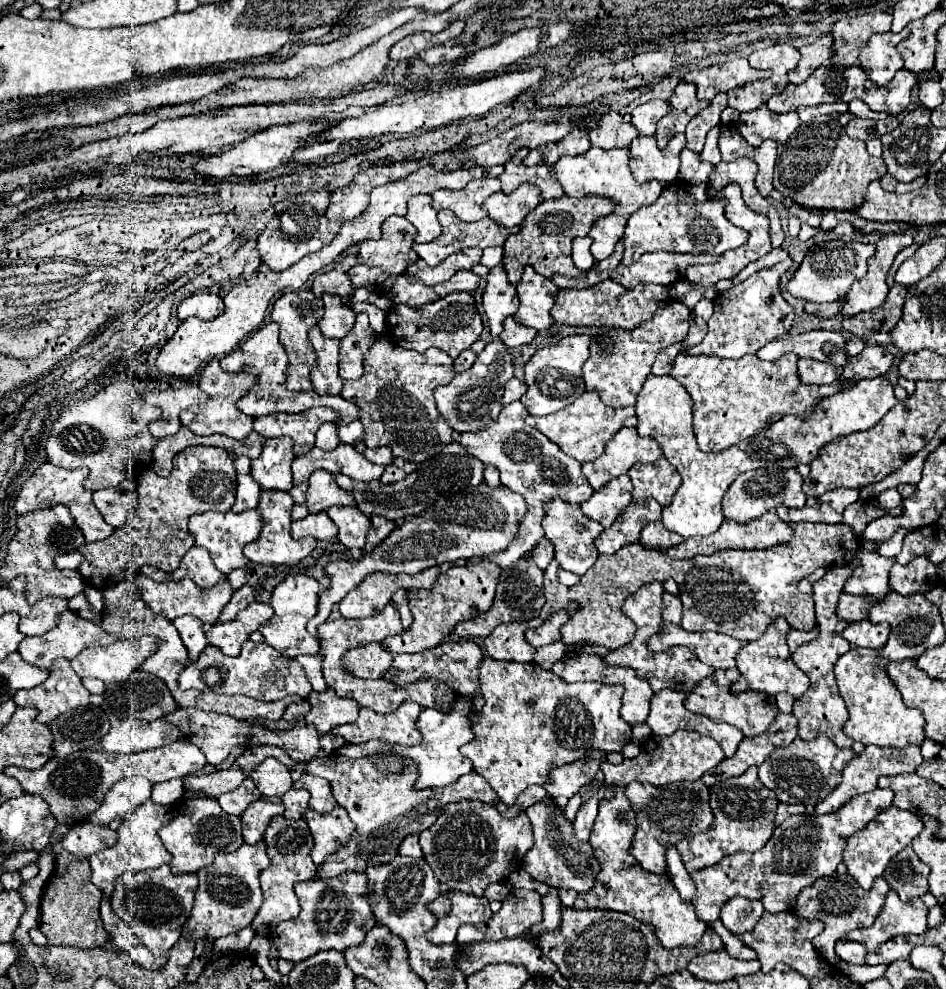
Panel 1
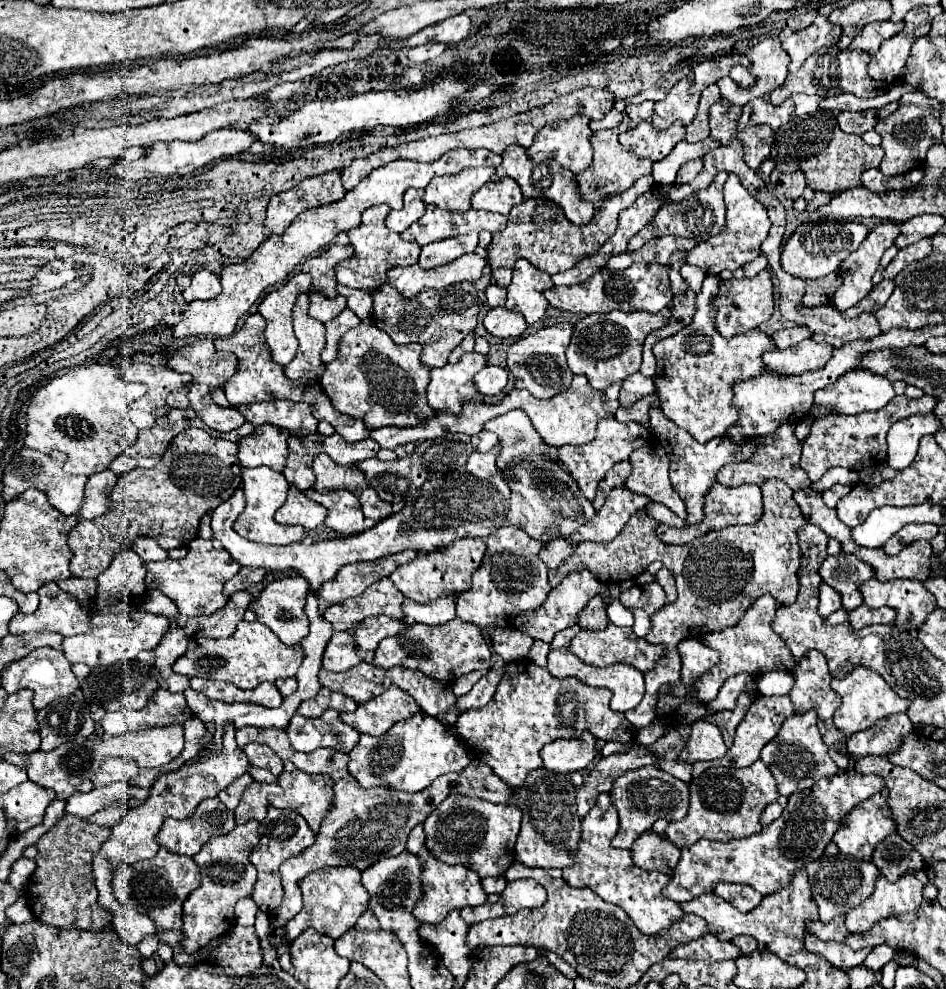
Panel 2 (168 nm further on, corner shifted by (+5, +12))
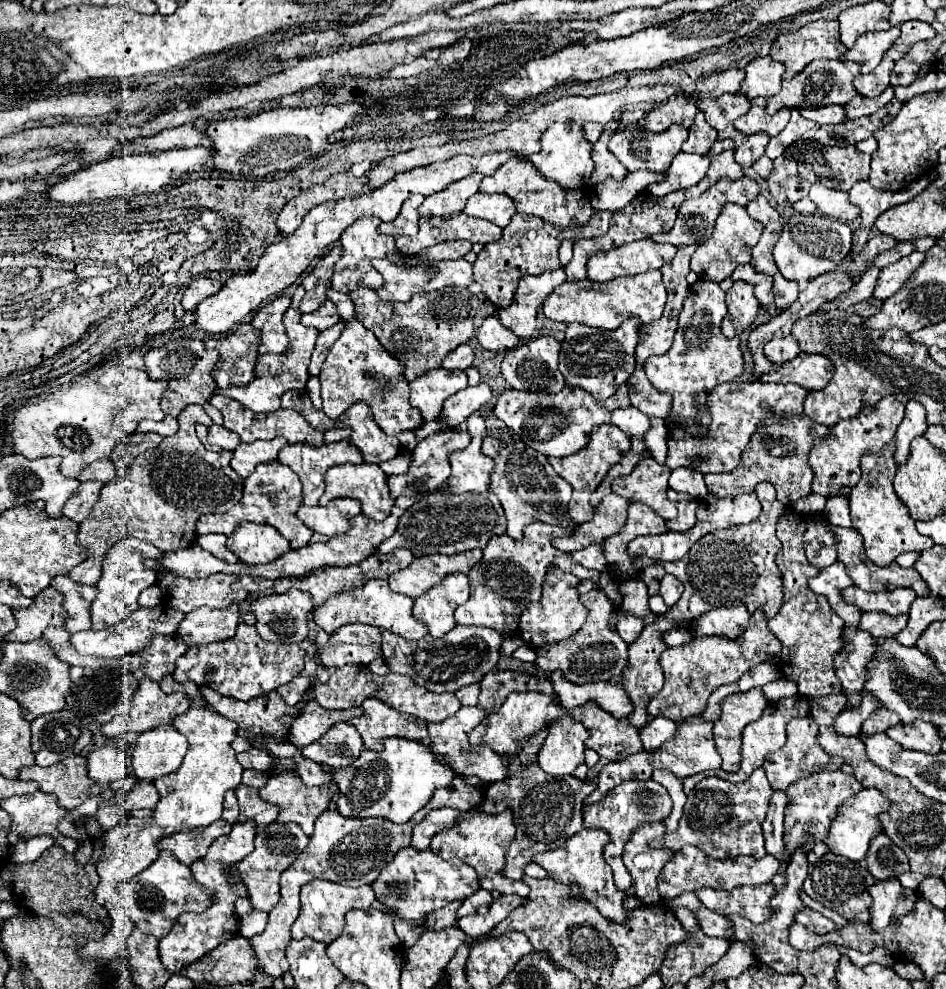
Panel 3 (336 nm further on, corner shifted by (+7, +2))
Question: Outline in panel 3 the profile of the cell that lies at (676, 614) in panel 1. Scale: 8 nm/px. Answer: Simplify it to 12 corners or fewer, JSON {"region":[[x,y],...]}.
{"region":[[665,574],[659,594],[671,608],[683,592],[683,584]]}

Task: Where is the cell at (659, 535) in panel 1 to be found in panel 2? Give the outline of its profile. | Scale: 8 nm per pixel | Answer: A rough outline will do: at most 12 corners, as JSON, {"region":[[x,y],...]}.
{"region":[[647,504],[657,522],[683,528],[687,520],[675,516],[667,506]]}

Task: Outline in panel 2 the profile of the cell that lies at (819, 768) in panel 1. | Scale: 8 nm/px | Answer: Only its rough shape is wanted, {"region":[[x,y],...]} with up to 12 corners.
{"region":[[817,712],[789,716],[761,750],[789,796],[837,774]]}

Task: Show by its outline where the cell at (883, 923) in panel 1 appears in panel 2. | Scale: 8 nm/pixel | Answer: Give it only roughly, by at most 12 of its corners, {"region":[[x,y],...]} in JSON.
{"region":[[913,874],[889,882],[847,914],[847,930],[867,932],[887,916],[919,908]]}

